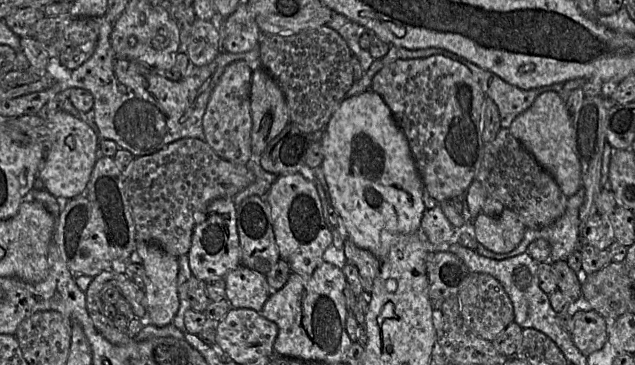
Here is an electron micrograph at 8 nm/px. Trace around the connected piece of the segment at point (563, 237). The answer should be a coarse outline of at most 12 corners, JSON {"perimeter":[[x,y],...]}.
{"perimeter":[[581,187],[568,198],[564,214],[549,226],[527,228],[506,259],[527,252],[542,238],[550,262],[565,260],[580,247]]}

